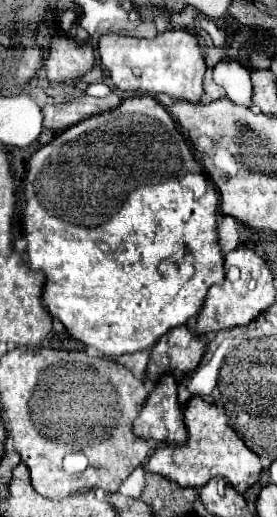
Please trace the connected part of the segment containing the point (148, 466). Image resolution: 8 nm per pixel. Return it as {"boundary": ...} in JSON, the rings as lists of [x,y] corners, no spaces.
{"boundary":[[[191,397],[183,407],[187,441],[181,447],[157,447],[149,461],[143,465],[145,473],[165,475],[181,487],[203,487],[213,477],[225,477],[239,493],[245,493],[249,485],[259,479],[261,459],[245,447],[239,435],[229,427],[223,409],[215,407],[201,397]]]}

